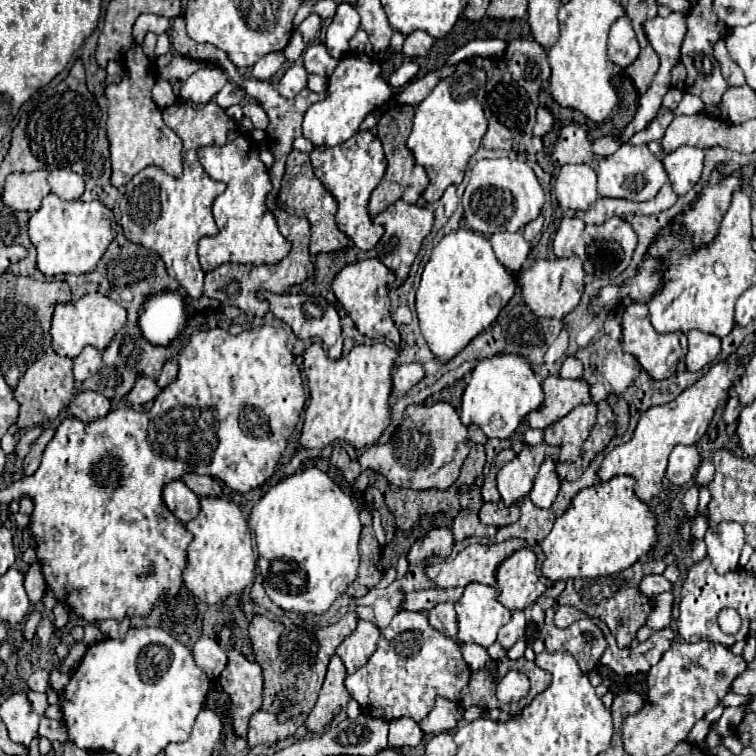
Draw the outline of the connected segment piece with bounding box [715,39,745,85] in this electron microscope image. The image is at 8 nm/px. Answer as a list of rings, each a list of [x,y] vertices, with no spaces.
[[[725,39],[717,41],[715,45],[715,57],[721,65],[721,71],[723,71],[723,77],[727,79],[729,85],[745,85],[745,77],[743,77],[743,71],[741,67],[729,57],[727,53],[727,47],[725,47]]]

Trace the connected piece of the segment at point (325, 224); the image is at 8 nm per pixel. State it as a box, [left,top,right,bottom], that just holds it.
[285,149,349,255]

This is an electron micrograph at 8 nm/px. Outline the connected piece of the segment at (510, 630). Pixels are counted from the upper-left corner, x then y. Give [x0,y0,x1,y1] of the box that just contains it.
[497,611,525,649]

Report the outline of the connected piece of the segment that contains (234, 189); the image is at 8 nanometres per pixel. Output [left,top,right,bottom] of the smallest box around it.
[198,133,291,271]

